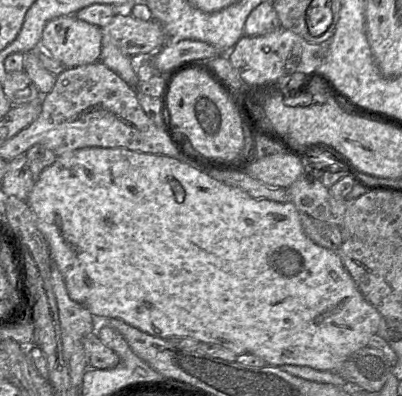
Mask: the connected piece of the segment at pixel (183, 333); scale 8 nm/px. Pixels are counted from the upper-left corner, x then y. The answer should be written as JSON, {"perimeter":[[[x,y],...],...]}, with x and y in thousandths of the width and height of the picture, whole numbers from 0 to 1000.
{"perimeter":[[[303,371],[199,374],[144,394],[100,437],[67,513],[85,540],[92,576],[119,616],[129,662],[157,699],[172,750],[231,798],[294,803],[356,838],[410,856],[475,851],[498,864],[537,866],[590,896],[622,891],[644,899],[674,924],[766,924],[836,939],[881,889],[915,874],[923,848],[938,843],[950,798],[903,750],[846,646],[823,629],[789,619],[759,591],[739,525],[724,508],[632,500],[595,475],[527,449],[483,414]]]}

